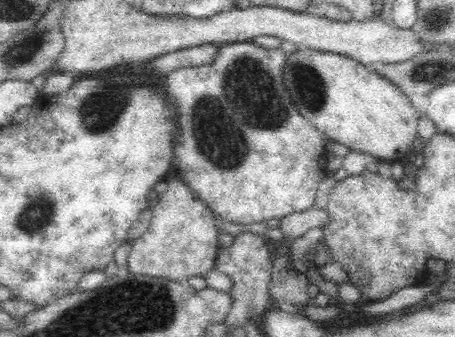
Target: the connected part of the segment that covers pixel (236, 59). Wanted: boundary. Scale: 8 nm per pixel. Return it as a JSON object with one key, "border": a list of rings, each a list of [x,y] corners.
{"border":[[[251,40],[244,42],[229,42],[223,44],[219,49],[217,57],[209,63],[209,65],[199,65],[195,67],[182,67],[168,73],[165,77],[164,85],[167,90],[167,96],[176,109],[176,121],[179,126],[179,137],[177,137],[177,145],[175,145],[175,153],[173,158],[177,161],[181,179],[187,184],[187,187],[193,191],[200,200],[203,200],[207,207],[215,211],[219,217],[232,221],[236,224],[253,224],[269,219],[277,219],[290,213],[305,211],[314,205],[316,191],[319,183],[328,173],[326,168],[327,149],[324,147],[323,138],[325,135],[321,133],[307,118],[299,114],[295,104],[292,102],[291,96],[285,87],[283,81],[283,66],[286,63],[286,54],[281,48],[265,48],[261,47]]]}

